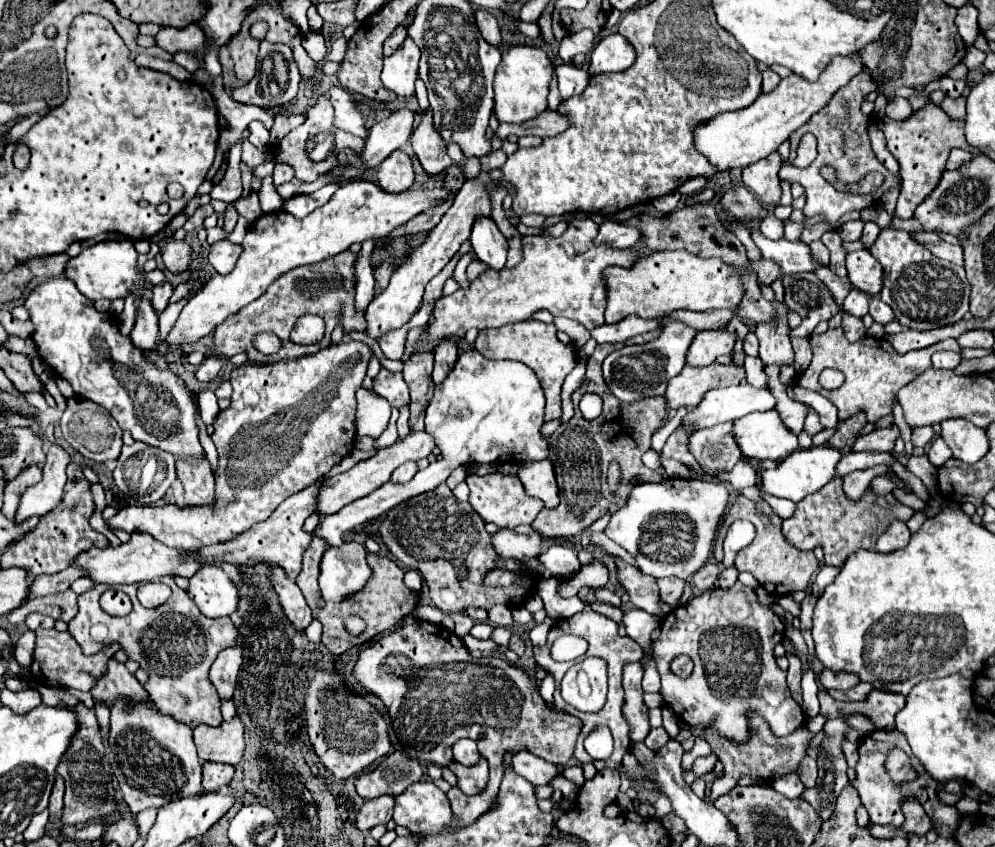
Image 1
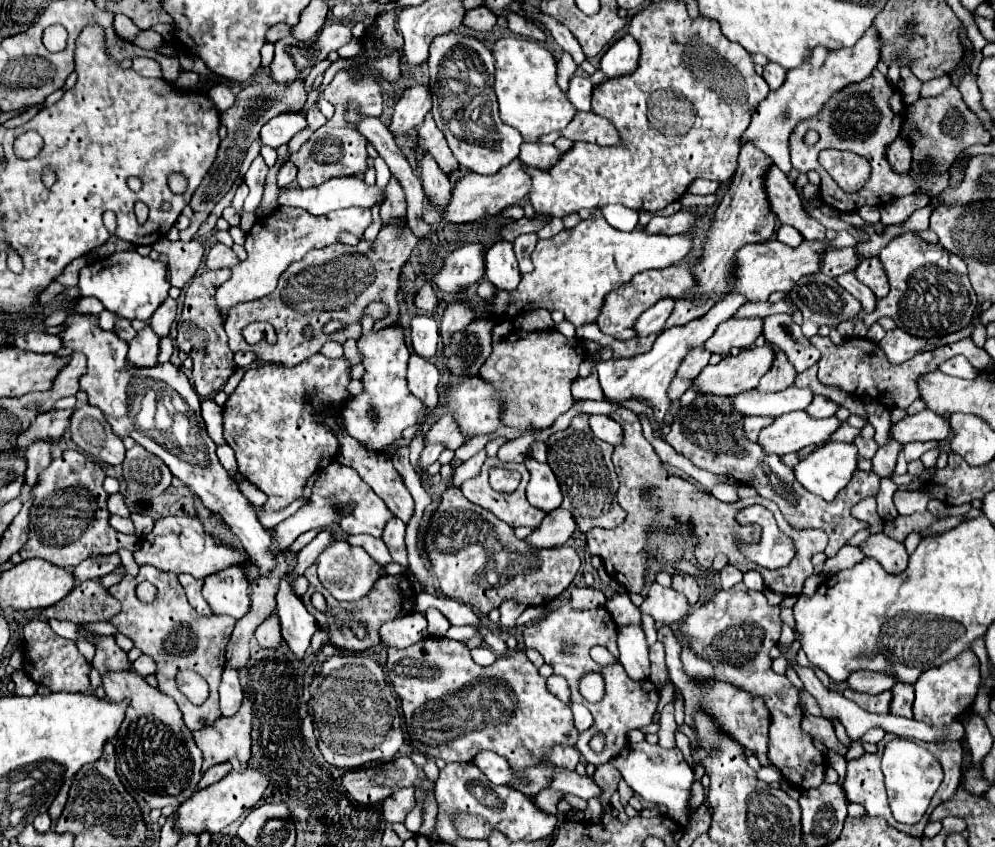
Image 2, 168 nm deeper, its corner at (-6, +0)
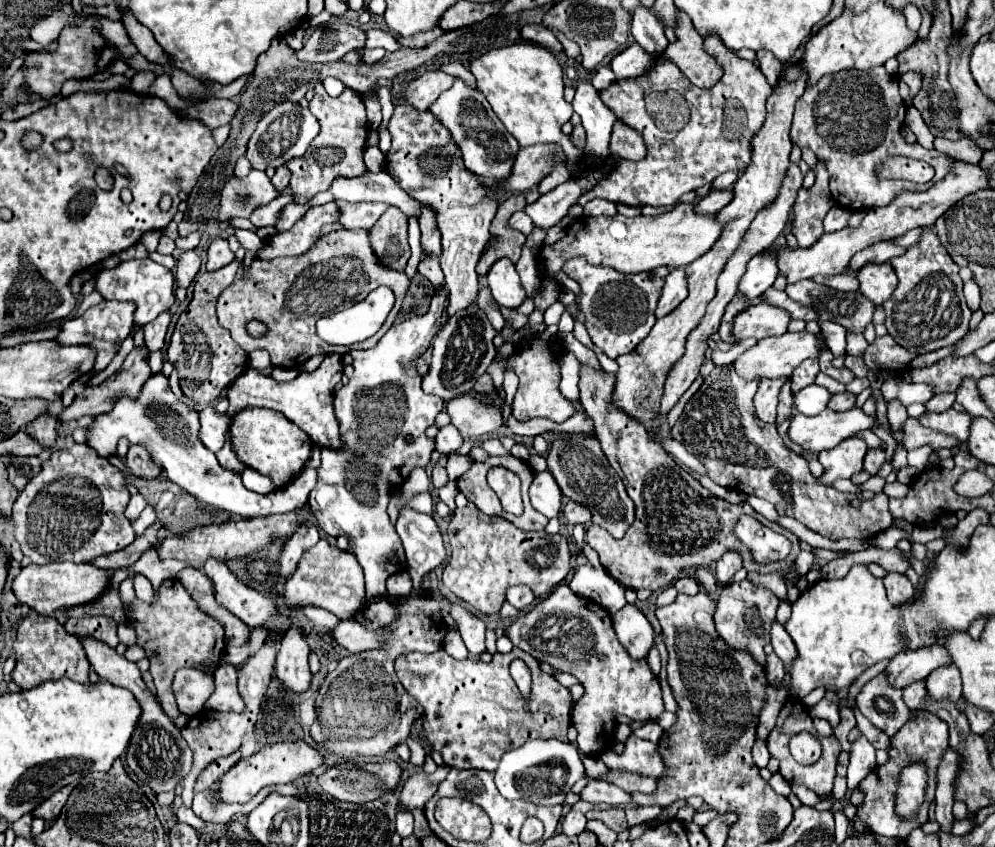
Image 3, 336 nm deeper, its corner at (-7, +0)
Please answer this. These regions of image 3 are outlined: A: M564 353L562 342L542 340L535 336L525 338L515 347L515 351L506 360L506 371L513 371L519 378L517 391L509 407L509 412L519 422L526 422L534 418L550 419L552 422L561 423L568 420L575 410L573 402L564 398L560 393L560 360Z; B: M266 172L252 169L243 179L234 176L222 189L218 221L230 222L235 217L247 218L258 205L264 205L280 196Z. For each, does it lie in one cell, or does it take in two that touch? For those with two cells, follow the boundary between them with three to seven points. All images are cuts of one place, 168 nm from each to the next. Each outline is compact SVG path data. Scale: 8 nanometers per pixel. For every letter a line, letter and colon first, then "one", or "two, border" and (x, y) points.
A: one
B: one

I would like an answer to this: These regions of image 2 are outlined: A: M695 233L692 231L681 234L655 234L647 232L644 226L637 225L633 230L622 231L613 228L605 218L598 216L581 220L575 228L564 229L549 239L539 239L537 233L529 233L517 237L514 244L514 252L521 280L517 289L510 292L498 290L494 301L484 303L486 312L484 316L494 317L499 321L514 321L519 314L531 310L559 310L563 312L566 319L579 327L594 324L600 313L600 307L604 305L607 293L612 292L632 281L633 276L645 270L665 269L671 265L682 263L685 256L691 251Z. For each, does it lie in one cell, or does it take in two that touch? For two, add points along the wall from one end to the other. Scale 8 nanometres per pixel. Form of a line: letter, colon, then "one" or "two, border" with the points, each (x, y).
A: two, border (539, 239), (531, 253), (533, 268), (530, 272), (522, 274)

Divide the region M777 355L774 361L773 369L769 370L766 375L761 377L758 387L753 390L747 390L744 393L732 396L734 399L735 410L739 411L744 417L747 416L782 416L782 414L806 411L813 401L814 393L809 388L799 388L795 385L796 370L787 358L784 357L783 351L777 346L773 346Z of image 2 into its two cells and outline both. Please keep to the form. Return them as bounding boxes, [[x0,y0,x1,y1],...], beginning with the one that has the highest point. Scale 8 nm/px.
[[756,346,797,393],[732,385,814,416]]

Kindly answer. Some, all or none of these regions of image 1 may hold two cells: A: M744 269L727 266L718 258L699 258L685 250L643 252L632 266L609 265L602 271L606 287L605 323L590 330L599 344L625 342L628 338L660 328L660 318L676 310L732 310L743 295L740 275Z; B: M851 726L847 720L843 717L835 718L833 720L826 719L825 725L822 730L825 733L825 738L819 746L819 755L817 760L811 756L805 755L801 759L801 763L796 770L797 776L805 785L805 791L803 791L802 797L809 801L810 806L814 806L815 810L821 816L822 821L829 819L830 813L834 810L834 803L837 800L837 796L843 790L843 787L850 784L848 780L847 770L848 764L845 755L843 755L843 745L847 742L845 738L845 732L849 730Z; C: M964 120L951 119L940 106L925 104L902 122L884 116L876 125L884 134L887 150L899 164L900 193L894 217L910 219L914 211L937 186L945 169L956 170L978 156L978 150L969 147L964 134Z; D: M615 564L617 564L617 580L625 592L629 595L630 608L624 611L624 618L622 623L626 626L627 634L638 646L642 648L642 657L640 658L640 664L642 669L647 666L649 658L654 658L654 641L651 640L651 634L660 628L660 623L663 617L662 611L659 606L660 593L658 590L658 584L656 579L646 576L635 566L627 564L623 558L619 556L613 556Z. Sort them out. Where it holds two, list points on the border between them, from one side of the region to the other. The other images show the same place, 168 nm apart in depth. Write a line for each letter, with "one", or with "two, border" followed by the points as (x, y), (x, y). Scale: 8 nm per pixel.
A: two, border (659, 318), (646, 318), (630, 314), (618, 321), (605, 323)
B: two, border (816, 760), (816, 784), (812, 788), (806, 789)
C: two, border (974, 155), (969, 150), (955, 147), (947, 156), (946, 168)
D: two, border (630, 607), (644, 609), (656, 614), (660, 618)

